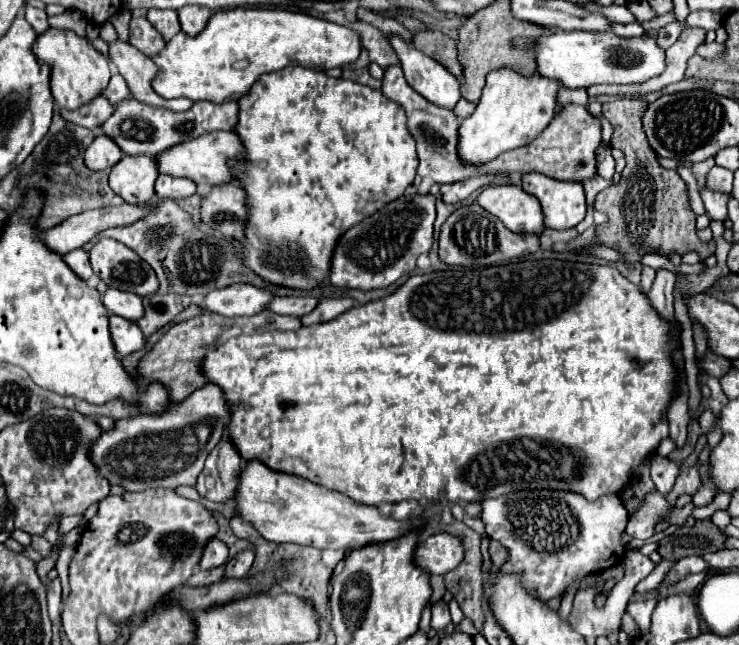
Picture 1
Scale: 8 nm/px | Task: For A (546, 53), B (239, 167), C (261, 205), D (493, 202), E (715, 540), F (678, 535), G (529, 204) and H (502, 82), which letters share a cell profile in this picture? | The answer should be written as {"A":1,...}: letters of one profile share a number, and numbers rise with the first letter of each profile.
{"A":1,"B":2,"C":2,"D":3,"E":4,"F":4,"G":3,"H":5}

